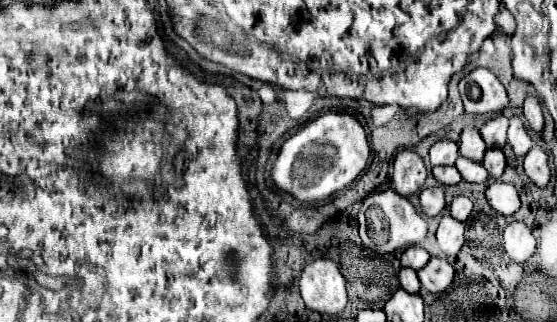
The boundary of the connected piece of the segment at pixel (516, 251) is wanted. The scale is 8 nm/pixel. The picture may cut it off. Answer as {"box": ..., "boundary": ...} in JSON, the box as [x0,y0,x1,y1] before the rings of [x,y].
{"box":[502,221,536,263],"boundary":[[[508,221],[502,237],[504,237],[504,249],[514,263],[526,263],[536,251],[532,231],[520,221]]]}

